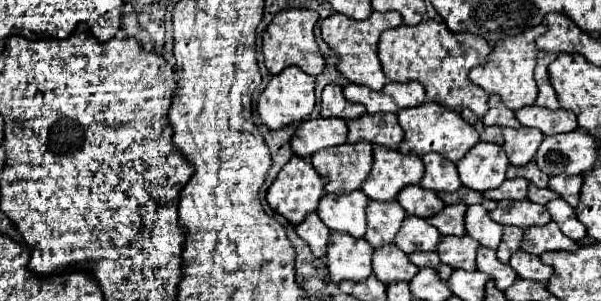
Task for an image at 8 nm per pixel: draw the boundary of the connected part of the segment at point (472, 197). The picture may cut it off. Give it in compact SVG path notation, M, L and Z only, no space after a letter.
M459 188L459 190L457 190L457 192L453 192L453 194L439 192L437 196L439 196L445 204L455 204L455 202L463 202L463 204L467 204L467 206L481 204L481 206L485 206L487 210L491 210L491 208L495 208L495 206L497 206L497 202L487 200L487 198L483 198L483 194L481 194L481 192L475 192L475 190L469 190L469 188Z

